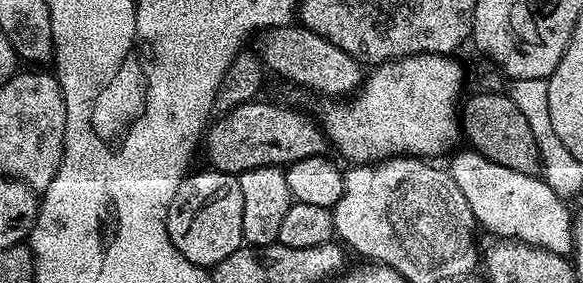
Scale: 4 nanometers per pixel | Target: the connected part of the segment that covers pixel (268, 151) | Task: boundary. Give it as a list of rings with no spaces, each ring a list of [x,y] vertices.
[[[261,100],[243,103],[229,113],[218,116],[208,126],[203,137],[203,149],[205,145],[208,164],[212,168],[218,169],[220,173],[240,175],[255,167],[288,167],[299,159],[319,157],[326,152],[325,130],[314,118],[312,121],[307,114],[297,109],[288,109],[285,105],[268,105]]]

